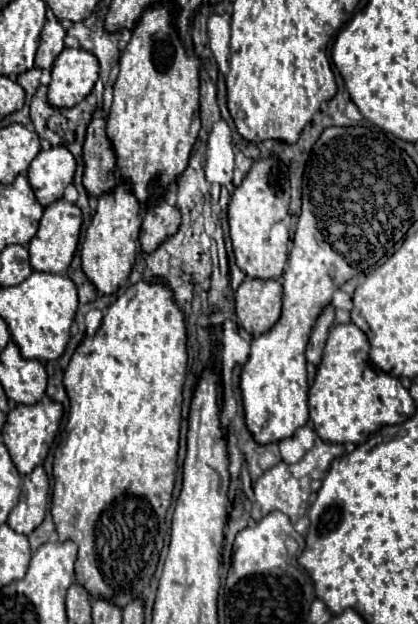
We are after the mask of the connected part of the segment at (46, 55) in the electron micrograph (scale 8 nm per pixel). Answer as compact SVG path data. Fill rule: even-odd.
M46 21L40 37L40 47L36 51L36 65L42 69L50 69L54 59L62 53L64 49L64 37L66 31L60 25L60 21Z

